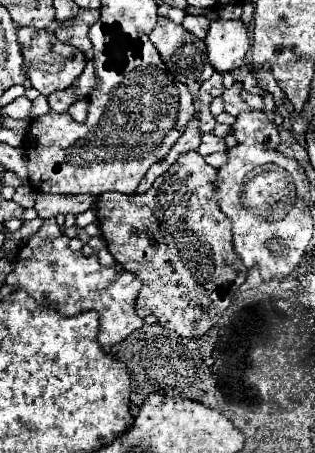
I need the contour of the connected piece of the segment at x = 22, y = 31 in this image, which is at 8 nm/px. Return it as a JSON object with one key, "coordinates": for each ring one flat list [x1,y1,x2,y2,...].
{"coordinates":[[20,27,18,29,18,41,24,53,24,71,28,79,32,81,34,89,38,89,42,95,50,95,58,89,66,89,74,83,74,79,82,73,86,65,86,55,78,49,72,49,72,45,62,45,62,41,56,41,56,35,32,27]]}

